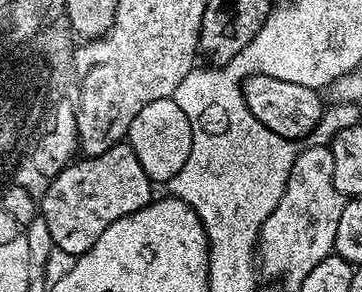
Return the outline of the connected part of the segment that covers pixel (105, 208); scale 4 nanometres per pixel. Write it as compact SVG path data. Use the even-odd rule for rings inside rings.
M113 143L97 157L73 160L47 185L44 198L38 201L38 213L49 228L53 246L61 254L85 253L107 225L141 209L150 200L149 177L140 170L135 153L127 143Z

